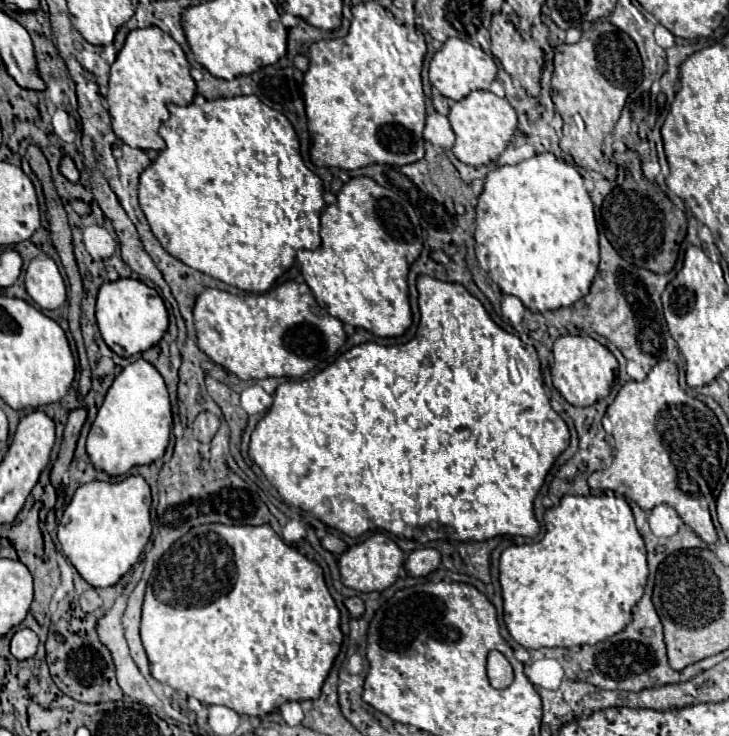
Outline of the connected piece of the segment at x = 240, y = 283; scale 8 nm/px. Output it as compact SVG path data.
M196 94L188 106L168 104L168 112L170 118L160 126L166 148L140 174L138 184L138 204L152 234L186 266L244 292L266 292L294 264L298 250L320 246L322 180L304 166L292 124L256 96L206 100Z

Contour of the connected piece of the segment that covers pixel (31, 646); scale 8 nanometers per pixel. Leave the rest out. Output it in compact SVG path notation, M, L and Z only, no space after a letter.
M30 628L18 630L12 636L10 650L12 650L12 656L16 660L28 660L28 658L32 658L36 654L36 648L38 648L38 636Z

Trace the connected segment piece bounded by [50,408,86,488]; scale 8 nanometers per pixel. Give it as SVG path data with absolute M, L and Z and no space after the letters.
M76 408L68 414L68 422L66 422L60 452L58 452L58 460L54 462L52 472L50 472L50 482L52 482L54 488L60 486L62 476L64 476L64 472L68 470L68 466L72 462L72 454L74 454L74 448L76 448L76 442L78 442L84 420L86 420L86 410L84 408Z

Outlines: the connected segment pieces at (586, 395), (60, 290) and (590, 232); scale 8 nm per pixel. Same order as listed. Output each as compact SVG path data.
M560 336L552 348L552 384L572 406L590 406L610 394L618 360L614 354L590 336Z
M36 256L28 264L24 286L28 296L44 310L56 310L66 300L66 286L60 270L48 256Z
M534 154L516 166L498 166L486 174L484 190L476 204L476 258L490 280L504 294L518 296L532 312L572 306L588 294L598 270L598 228L592 200L582 184L582 176L572 164L560 162L554 154Z

